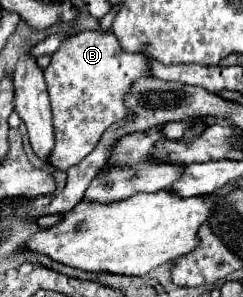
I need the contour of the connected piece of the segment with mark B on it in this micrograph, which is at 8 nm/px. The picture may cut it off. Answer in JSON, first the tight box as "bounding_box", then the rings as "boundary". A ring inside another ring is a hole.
{"bounding_box":[45,31,149,171],"boundary":[[[83,31],[63,41],[63,45],[53,53],[51,63],[45,69],[57,137],[55,149],[49,157],[51,167],[67,171],[69,167],[77,165],[97,147],[103,131],[109,125],[129,115],[123,103],[123,93],[129,91],[135,79],[149,75],[147,65],[147,55],[123,51],[111,31]]]}

